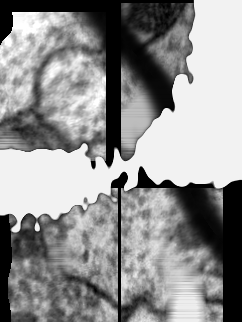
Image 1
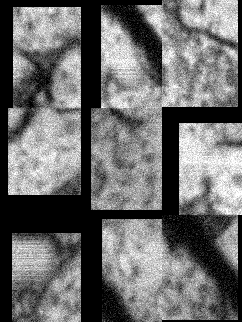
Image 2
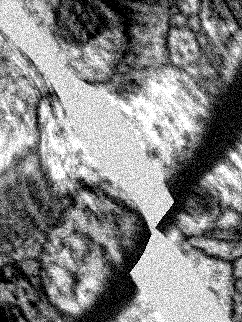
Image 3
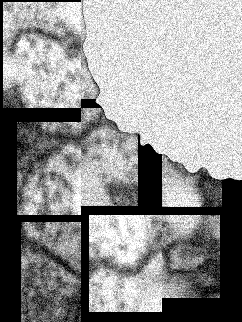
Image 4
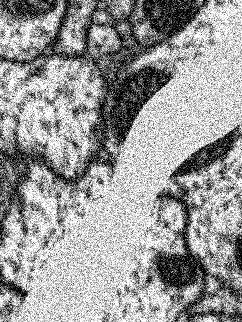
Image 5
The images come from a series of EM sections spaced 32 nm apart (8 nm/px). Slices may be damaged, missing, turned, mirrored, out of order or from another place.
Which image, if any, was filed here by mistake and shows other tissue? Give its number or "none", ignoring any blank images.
none

